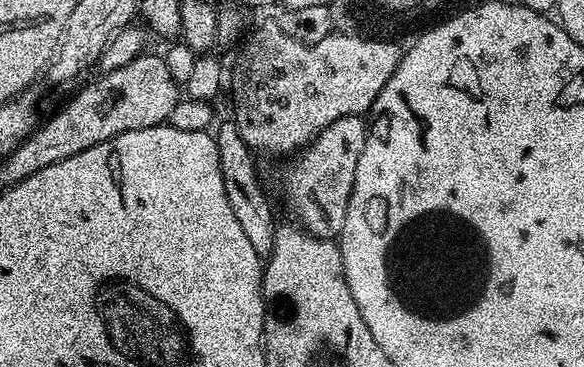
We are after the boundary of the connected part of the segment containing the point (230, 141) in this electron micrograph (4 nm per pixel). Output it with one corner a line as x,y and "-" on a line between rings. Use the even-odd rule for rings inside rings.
226,118
226,121
222,125
220,124
217,125
219,128
214,136
214,141
218,147
218,157
220,158
220,174
224,178
224,194
228,194
232,214
236,214
240,227
248,237
248,242
252,242
252,250
256,250
258,256
269,258
274,252
278,224
276,219
274,220
273,210
270,209
270,200
266,197
261,182
258,181
258,168
254,165
255,153
248,146
248,142
244,142
233,119

